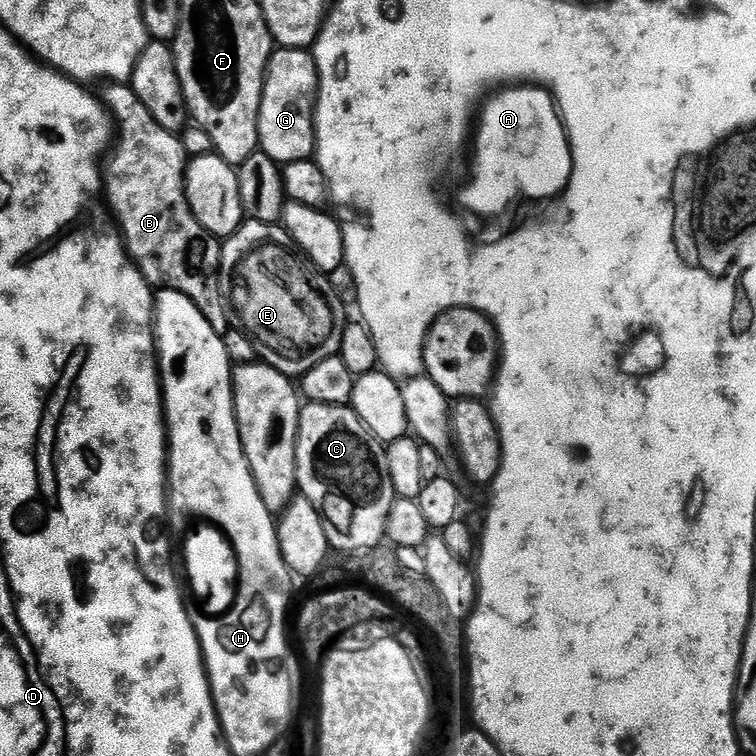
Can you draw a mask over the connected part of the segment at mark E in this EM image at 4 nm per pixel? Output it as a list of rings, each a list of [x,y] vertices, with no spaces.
[[[248,220],[241,224],[240,229],[233,236],[227,237],[223,241],[220,250],[220,293],[228,311],[229,325],[236,328],[242,334],[246,334],[246,338],[250,338],[250,346],[254,346],[257,357],[274,370],[278,370],[282,375],[289,378],[299,378],[303,376],[306,370],[310,370],[310,366],[318,366],[318,362],[322,362],[322,358],[330,358],[339,353],[346,323],[346,313],[342,302],[334,294],[331,279],[308,263],[307,259],[297,251],[297,246],[290,238],[288,231],[279,223],[267,224],[257,220]]]

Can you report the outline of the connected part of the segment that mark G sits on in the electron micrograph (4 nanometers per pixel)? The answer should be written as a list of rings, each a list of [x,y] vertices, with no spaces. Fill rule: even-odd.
[[[277,47],[268,60],[264,75],[262,106],[258,114],[259,151],[283,166],[290,162],[307,160],[316,151],[316,90],[320,79],[316,59],[303,48]]]

